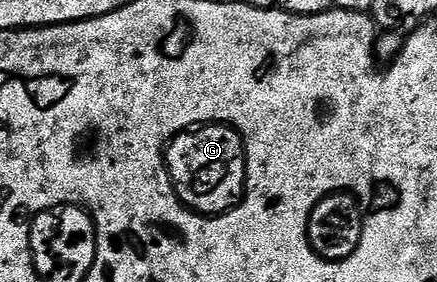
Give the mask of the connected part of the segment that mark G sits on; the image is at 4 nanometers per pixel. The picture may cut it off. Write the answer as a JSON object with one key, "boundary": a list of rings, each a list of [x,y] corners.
{"boundary":[[[196,121],[170,138],[164,148],[164,158],[168,177],[176,185],[173,195],[183,207],[197,211],[206,223],[230,219],[232,209],[250,199],[250,143],[246,143],[246,131],[238,123]]]}

